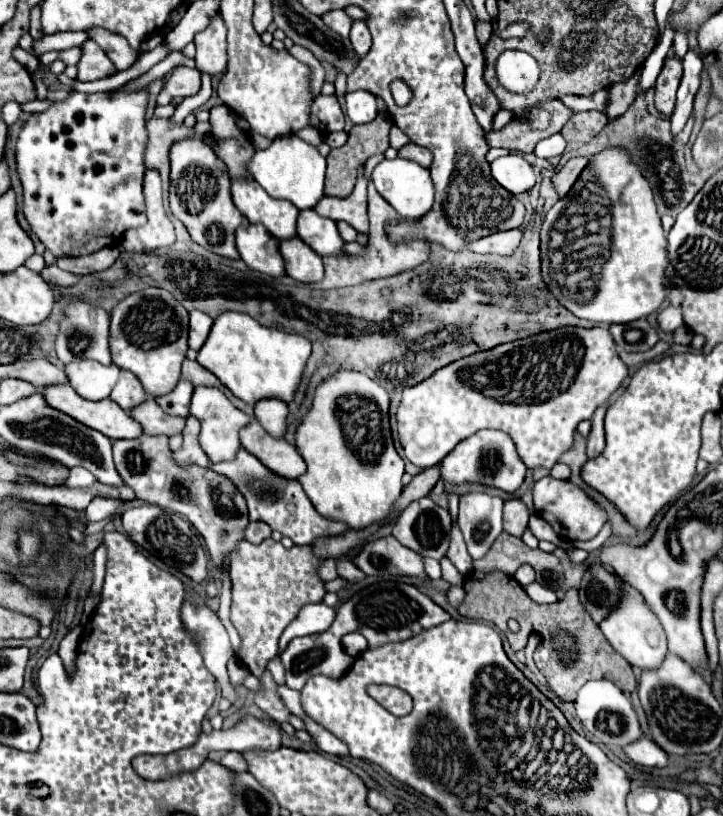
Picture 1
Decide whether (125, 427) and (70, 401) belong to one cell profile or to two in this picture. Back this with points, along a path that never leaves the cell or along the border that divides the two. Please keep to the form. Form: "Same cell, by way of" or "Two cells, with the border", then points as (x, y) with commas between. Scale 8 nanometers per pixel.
Same cell, by way of (96, 420)

